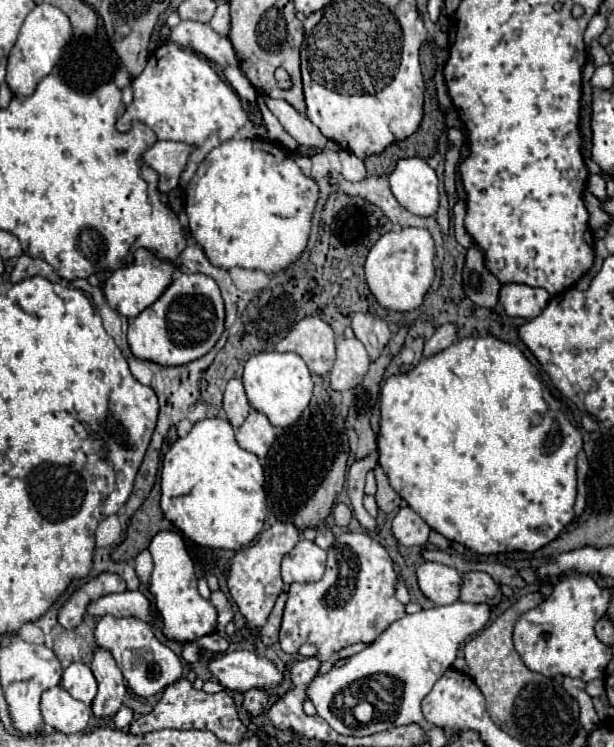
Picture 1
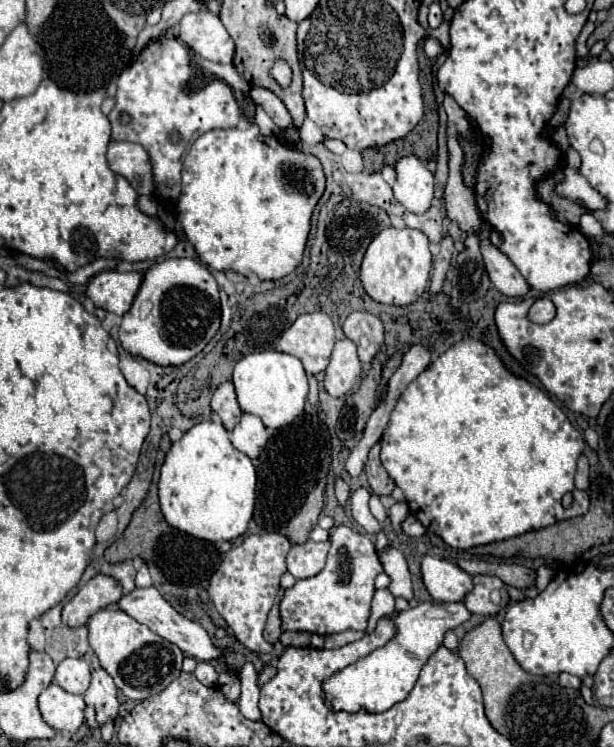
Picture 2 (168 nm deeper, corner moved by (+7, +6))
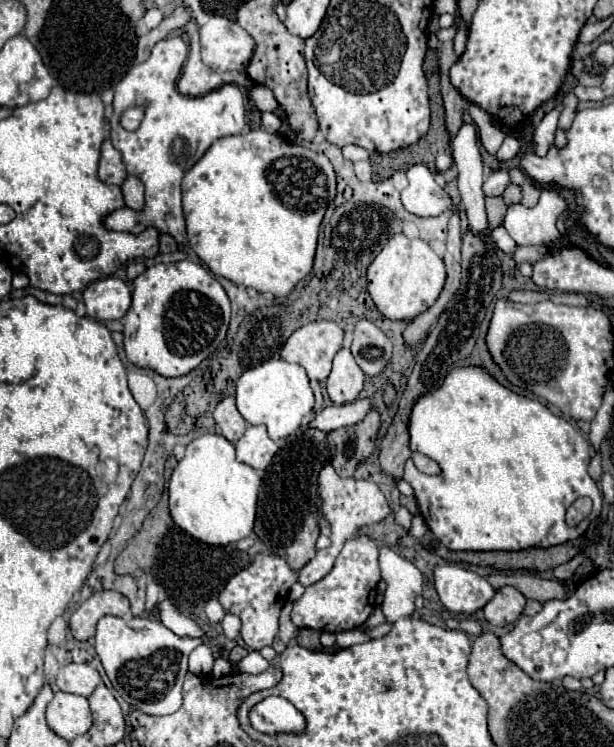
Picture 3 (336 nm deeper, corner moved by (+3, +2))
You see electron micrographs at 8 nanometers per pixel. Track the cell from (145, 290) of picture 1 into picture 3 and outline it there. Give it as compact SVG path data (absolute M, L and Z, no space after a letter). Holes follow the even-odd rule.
M115 276L95 280L83 290L87 318L97 322L119 320L129 310L129 286Z

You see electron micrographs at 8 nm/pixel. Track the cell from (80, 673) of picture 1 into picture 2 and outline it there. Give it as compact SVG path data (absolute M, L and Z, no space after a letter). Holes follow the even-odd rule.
M65 658L57 666L53 680L71 694L83 694L89 688L89 676L91 676L91 666L85 660Z

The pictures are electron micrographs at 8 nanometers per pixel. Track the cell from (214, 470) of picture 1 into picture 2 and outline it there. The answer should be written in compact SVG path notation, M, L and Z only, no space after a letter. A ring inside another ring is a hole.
M203 420L197 422L191 430L183 434L181 440L173 442L165 462L161 466L161 476L159 476L159 502L161 502L161 512L167 520L169 526L191 534L201 540L217 542L217 540L237 540L239 536L245 534L253 510L255 510L255 466L251 464L251 458L239 452L225 430L225 426L217 420Z

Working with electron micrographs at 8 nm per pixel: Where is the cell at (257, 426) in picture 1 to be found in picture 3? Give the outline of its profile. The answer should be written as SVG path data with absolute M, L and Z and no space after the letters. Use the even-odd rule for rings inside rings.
M249 426L245 436L235 444L235 450L239 462L263 472L271 464L279 446L267 436L265 426Z

